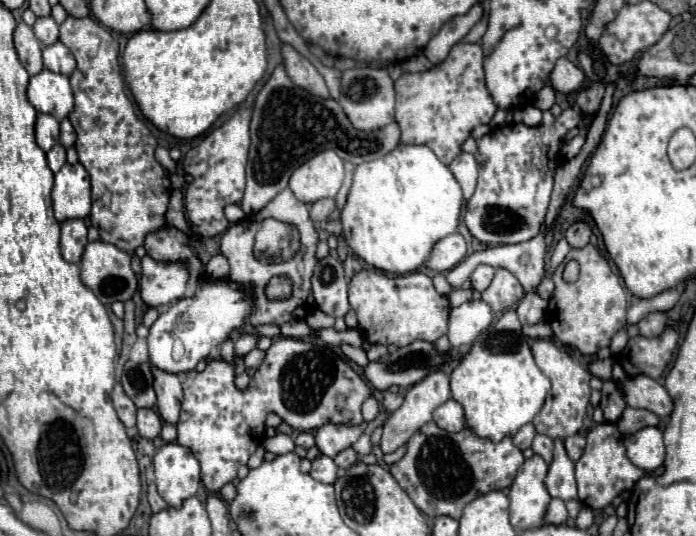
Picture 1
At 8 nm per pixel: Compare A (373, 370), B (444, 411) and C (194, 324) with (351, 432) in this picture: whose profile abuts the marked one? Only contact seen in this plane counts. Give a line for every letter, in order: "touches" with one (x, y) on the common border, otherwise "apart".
A: apart
B: apart
C: apart

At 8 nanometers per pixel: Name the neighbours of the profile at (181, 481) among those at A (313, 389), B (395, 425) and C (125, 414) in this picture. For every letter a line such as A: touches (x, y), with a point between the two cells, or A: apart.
A: touches (191, 453)
B: apart
C: apart

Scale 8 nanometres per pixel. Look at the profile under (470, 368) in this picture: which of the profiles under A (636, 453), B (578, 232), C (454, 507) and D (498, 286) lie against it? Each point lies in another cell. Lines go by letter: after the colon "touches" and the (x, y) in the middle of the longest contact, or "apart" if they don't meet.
A: apart
B: apart
C: touches (487, 437)
D: touches (506, 309)

